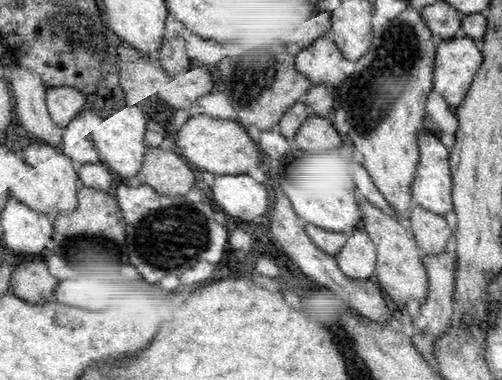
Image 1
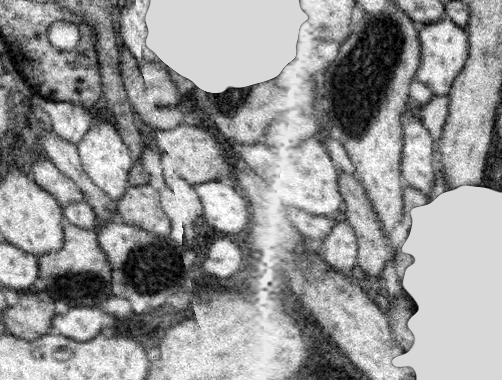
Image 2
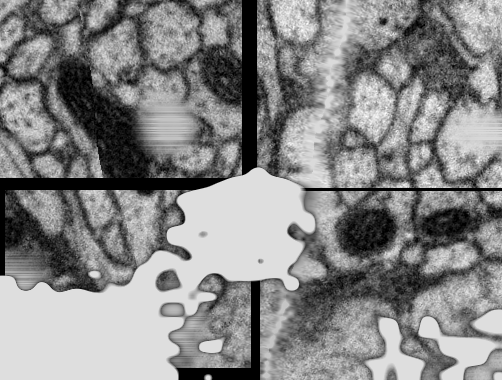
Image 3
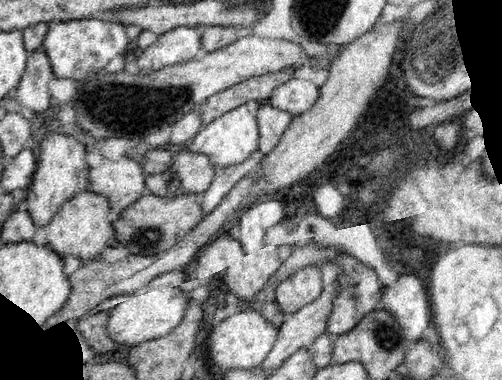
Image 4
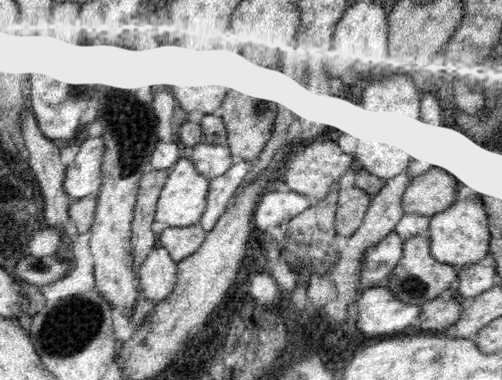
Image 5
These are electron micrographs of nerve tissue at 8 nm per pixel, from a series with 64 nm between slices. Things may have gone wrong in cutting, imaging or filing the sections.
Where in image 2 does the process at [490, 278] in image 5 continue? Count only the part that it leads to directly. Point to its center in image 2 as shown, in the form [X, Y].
[81, 272]

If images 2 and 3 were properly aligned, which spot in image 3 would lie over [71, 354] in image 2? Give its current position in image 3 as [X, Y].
[476, 283]

